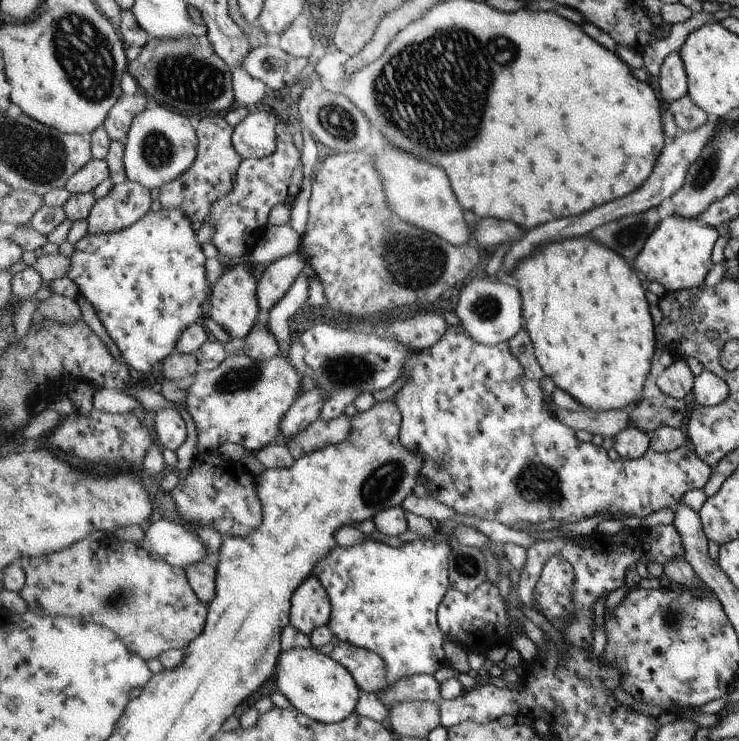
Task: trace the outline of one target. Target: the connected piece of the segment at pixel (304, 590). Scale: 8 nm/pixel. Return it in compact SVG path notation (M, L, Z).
M310 576L293 594L289 623L308 636L332 618L330 594L316 576Z

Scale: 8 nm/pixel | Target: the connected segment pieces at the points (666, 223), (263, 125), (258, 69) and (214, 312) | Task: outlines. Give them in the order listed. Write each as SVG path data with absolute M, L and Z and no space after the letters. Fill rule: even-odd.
M673 214L660 222L658 228L645 242L644 250L636 258L638 272L651 282L658 282L667 291L702 287L706 274L712 268L712 248L718 240L716 227L700 226L696 219L685 219Z
M253 108L250 113L236 125L233 130L233 146L238 154L245 159L268 158L275 153L278 141L281 139L276 135L276 125L278 120L272 112L258 111Z
M264 45L252 49L241 68L255 79L265 82L268 88L279 90L287 83L289 59L289 54L279 46Z
M236 264L225 271L214 286L211 300L210 316L226 330L231 338L245 338L250 329L256 324L261 307L258 302L258 281L246 264Z

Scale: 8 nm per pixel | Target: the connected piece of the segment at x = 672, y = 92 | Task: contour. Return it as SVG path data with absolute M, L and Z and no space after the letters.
M672 51L662 62L660 74L655 78L663 100L673 103L689 92L685 62L678 51Z

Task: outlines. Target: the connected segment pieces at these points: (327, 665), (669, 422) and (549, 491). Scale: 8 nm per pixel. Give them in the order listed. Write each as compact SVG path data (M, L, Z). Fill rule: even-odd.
M316 647L282 651L277 669L275 680L278 692L286 696L292 707L311 719L321 723L337 723L355 712L361 689L353 675L342 663L318 651Z
M654 383L646 386L646 394L628 411L628 425L634 425L648 434L664 425L680 429L685 414L684 399L675 399L664 394Z
M448 325L445 333L436 344L433 344L428 349L408 353L405 358L405 366L406 371L408 369L411 370L409 379L393 397L393 402L397 404L403 416L400 434L402 444L411 451L418 449L423 456L425 462L419 474L430 481L426 487L432 491L432 497L438 500L438 502L452 507L458 513L466 513L468 516L482 518L482 520L497 520L509 528L515 522L520 522L520 520L525 520L531 524L546 522L546 520L558 520L558 522L566 522L568 524L569 522L578 522L578 520L590 518L602 512L602 510L606 510L606 514L610 514L612 519L616 518L616 516L638 516L639 518L644 518L644 516L648 516L648 514L652 514L656 510L662 510L662 508L675 510L680 499L688 490L694 490L694 488L698 488L698 490L700 488L704 489L713 474L712 466L702 460L698 456L697 451L688 444L684 444L667 453L652 450L652 447L650 447L640 458L623 459L620 457L618 460L611 460L608 457L607 446L599 447L593 443L582 442L575 435L575 430L556 420L556 417L552 416L551 410L546 408L547 402L544 402L544 398L542 398L542 390L540 390L538 380L526 380L526 382L522 380L520 382L520 378L524 374L524 368L510 354L510 348L508 348L506 341L494 346L479 345L471 340L460 325Z

